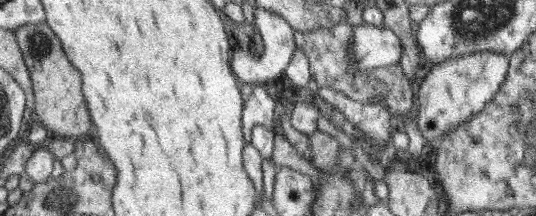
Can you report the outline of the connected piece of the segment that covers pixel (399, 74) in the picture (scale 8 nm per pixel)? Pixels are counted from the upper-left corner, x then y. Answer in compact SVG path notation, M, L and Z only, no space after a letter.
M339 21L339 24L331 25L331 28L312 29L311 32L295 30L294 39L296 46L308 56L314 87L332 89L360 103L381 103L391 111L394 126L397 127L413 113L411 82L400 64L374 68L371 71L360 70L357 56L350 52L350 46L354 42L354 28L346 21Z

